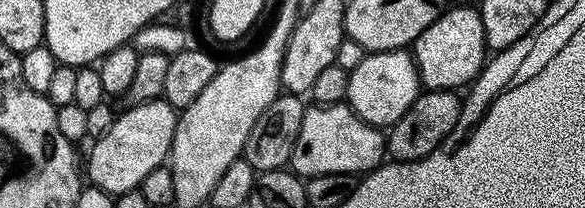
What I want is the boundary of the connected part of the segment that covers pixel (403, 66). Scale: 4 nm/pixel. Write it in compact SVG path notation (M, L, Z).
M408 49L369 52L363 61L349 71L345 98L366 122L378 128L396 124L415 104L423 90L419 67Z

